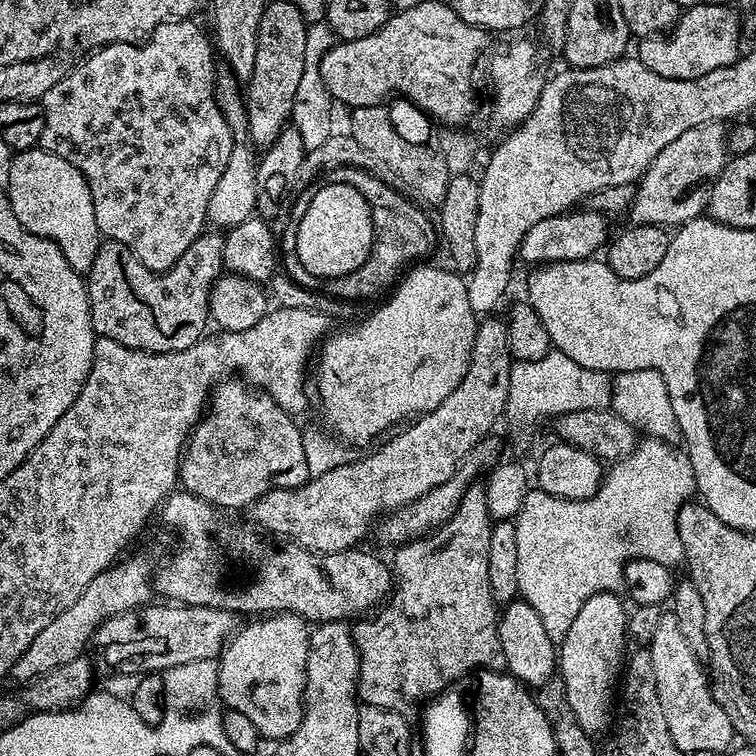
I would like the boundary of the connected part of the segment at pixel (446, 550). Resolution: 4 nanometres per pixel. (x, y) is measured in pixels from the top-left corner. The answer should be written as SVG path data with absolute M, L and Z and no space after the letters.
M473 482L466 490L456 513L441 528L401 544L393 551L396 553L390 559L390 567L394 587L386 603L377 607L367 618L357 619L351 625L352 637L360 655L356 694L364 704L407 713L412 700L424 702L439 696L471 668L500 670L505 667L506 654L498 638L498 605L492 597L488 576L490 530L493 523L494 518L488 512L485 485Z

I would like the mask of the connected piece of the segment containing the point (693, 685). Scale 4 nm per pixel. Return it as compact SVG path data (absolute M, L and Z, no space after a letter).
M662 616L650 647L654 662L654 682L658 682L658 702L662 702L662 714L666 714L666 726L670 730L670 738L674 738L674 746L686 754L695 754L698 750L727 753L734 744L732 723L712 693L709 673L700 669L701 657L690 650L690 642L686 642L682 630L678 630L675 616Z

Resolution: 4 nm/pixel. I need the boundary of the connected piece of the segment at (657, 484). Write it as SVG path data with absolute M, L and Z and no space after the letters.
M644 438L637 443L636 449L632 451L626 458L615 461L611 465L612 468L603 473L600 489L590 498L585 500L567 500L566 498L558 498L551 496L539 490L530 490L526 494L526 498L522 502L522 506L518 510L518 514L514 518L516 533L518 534L518 593L519 599L525 600L530 606L534 606L534 611L538 614L538 618L542 618L542 627L546 629L546 634L550 634L553 642L560 642L567 631L570 624L577 617L579 610L582 609L583 603L592 595L599 592L613 592L621 587L624 583L624 568L631 560L638 558L650 558L650 562L662 562L662 566L675 569L676 564L683 565L684 543L680 537L678 530L678 514L682 505L691 501L697 495L696 479L694 478L694 470L692 463L688 457L687 451L683 447L675 444L668 444L664 440L653 440Z

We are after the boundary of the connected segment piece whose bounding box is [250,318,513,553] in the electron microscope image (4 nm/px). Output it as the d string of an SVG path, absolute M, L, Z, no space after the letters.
M484 318L477 323L476 337L474 338L474 350L470 350L470 366L466 366L466 374L462 378L462 382L458 382L458 386L454 386L454 394L450 394L450 398L446 398L446 402L442 402L434 411L423 413L412 425L409 426L405 432L397 434L393 440L385 442L381 448L373 450L369 456L364 456L361 460L352 460L349 464L344 462L338 462L330 470L313 475L309 479L308 483L303 484L301 488L275 488L270 490L262 498L258 498L255 504L251 505L250 513L265 528L268 532L273 532L274 535L280 536L276 538L283 538L285 541L298 544L301 548L308 548L312 553L314 552L345 552L347 548L355 548L361 543L360 539L368 532L368 527L373 524L377 518L383 517L385 514L393 512L395 508L401 508L406 506L410 502L414 502L418 498L422 498L422 494L426 494L430 490L437 488L446 482L453 476L456 469L460 467L460 463L470 454L470 450L474 450L474 446L482 439L485 439L489 435L488 432L496 423L505 415L506 406L508 402L508 395L510 394L510 370L513 364L513 358L508 349L508 343L506 342L506 323L503 319L492 320L496 318Z

